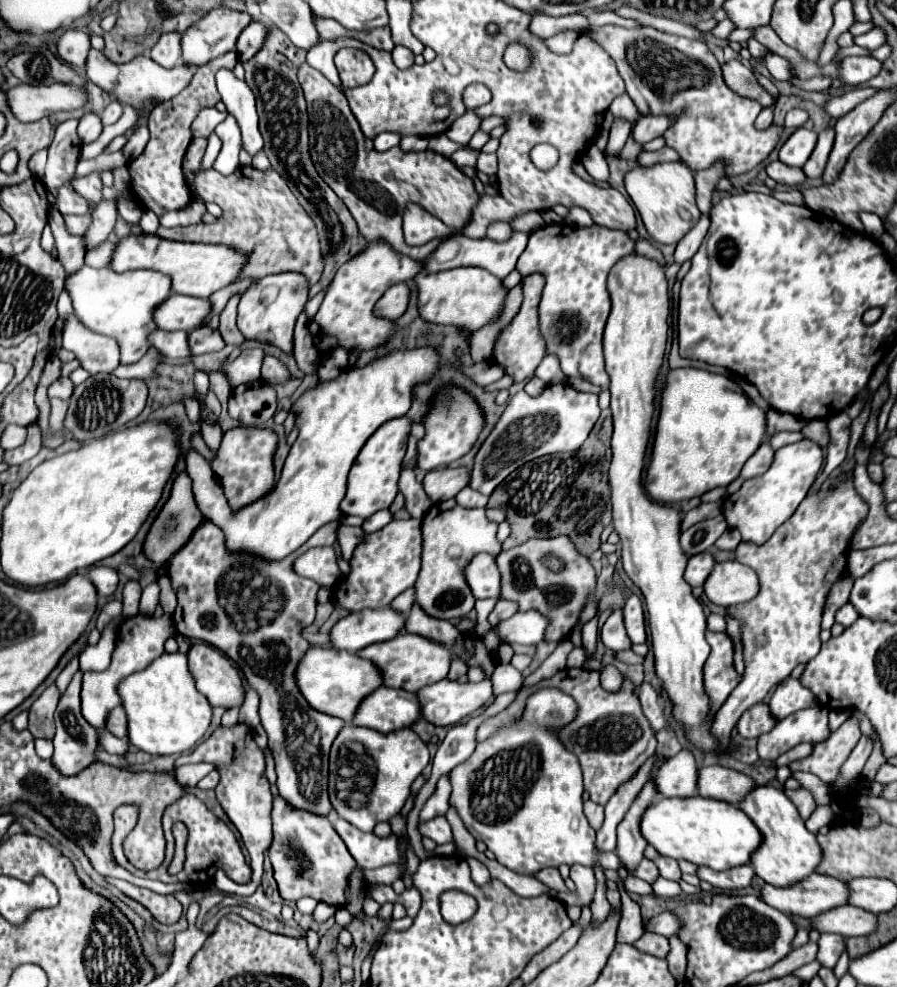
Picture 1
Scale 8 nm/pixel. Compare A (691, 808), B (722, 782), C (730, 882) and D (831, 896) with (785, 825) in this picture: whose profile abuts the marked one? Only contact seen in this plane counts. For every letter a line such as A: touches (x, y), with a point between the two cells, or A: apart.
A: touches (754, 826)
B: touches (745, 793)
C: touches (752, 868)
D: touches (791, 882)

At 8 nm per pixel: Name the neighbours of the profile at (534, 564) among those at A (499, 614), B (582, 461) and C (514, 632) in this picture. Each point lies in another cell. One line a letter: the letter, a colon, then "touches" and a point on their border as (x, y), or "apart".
A: touches (511, 600)
B: touches (551, 537)
C: touches (541, 615)

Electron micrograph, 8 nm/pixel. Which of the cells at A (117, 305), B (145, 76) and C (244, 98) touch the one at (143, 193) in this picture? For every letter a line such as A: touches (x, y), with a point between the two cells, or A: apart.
A: apart
B: touches (181, 90)
C: touches (215, 80)

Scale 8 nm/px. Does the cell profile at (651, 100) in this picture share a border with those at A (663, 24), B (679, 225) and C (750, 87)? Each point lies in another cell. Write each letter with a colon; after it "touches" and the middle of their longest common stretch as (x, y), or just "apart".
A: touches (671, 33)
B: touches (687, 164)
C: touches (736, 92)

